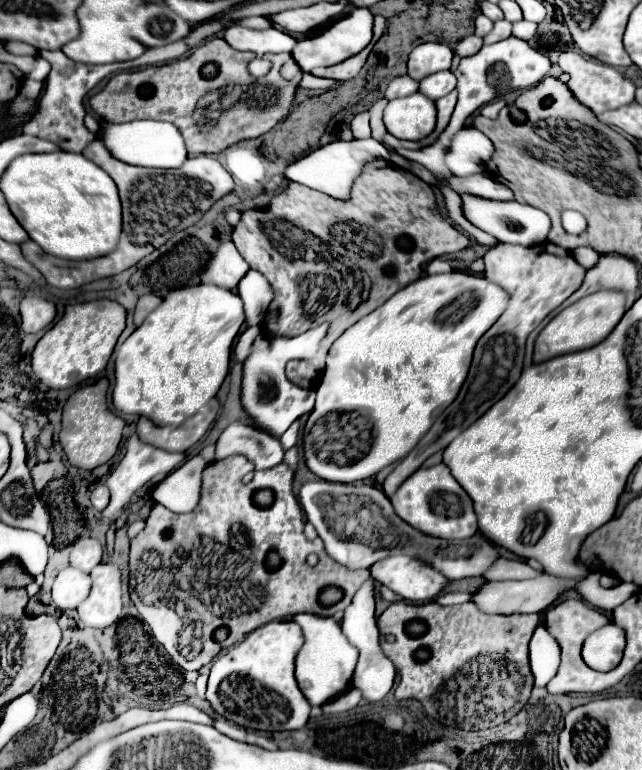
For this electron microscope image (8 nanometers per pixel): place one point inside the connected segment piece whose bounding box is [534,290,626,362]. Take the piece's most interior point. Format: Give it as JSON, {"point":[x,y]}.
{"point":[582,325]}

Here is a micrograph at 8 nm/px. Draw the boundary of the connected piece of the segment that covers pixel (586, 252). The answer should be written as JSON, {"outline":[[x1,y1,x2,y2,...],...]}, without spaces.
{"outline":[[578,247,572,251,575,260,586,269,590,269,594,260,598,260,598,252,594,252,590,247]]}

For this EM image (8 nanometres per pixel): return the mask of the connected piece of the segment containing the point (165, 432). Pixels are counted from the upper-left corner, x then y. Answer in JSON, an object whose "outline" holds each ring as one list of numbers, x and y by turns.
{"outline":[[212,398,208,402,208,406,194,414,188,422,184,422,178,428,172,426,156,426,152,420,148,418,140,418,136,432,138,436,142,436,142,440,146,440,148,444,154,444,162,450,170,450,170,452,186,452,190,446,194,446,214,424,216,416,218,416,218,400]]}

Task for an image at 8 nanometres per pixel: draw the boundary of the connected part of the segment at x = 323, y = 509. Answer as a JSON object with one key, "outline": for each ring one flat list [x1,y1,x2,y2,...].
{"outline":[[326,480,308,482,300,490,300,500,306,510,308,522,314,524,318,536,322,538,326,552,338,564,348,570,370,568,376,560,394,554,410,554,418,556,426,564,440,570,444,576,452,580,460,578,478,578,500,558,498,550,480,534,466,540,438,540,430,538,414,528,410,528,404,520,394,514,394,508,386,494,374,484,356,482,356,484,336,484]]}

